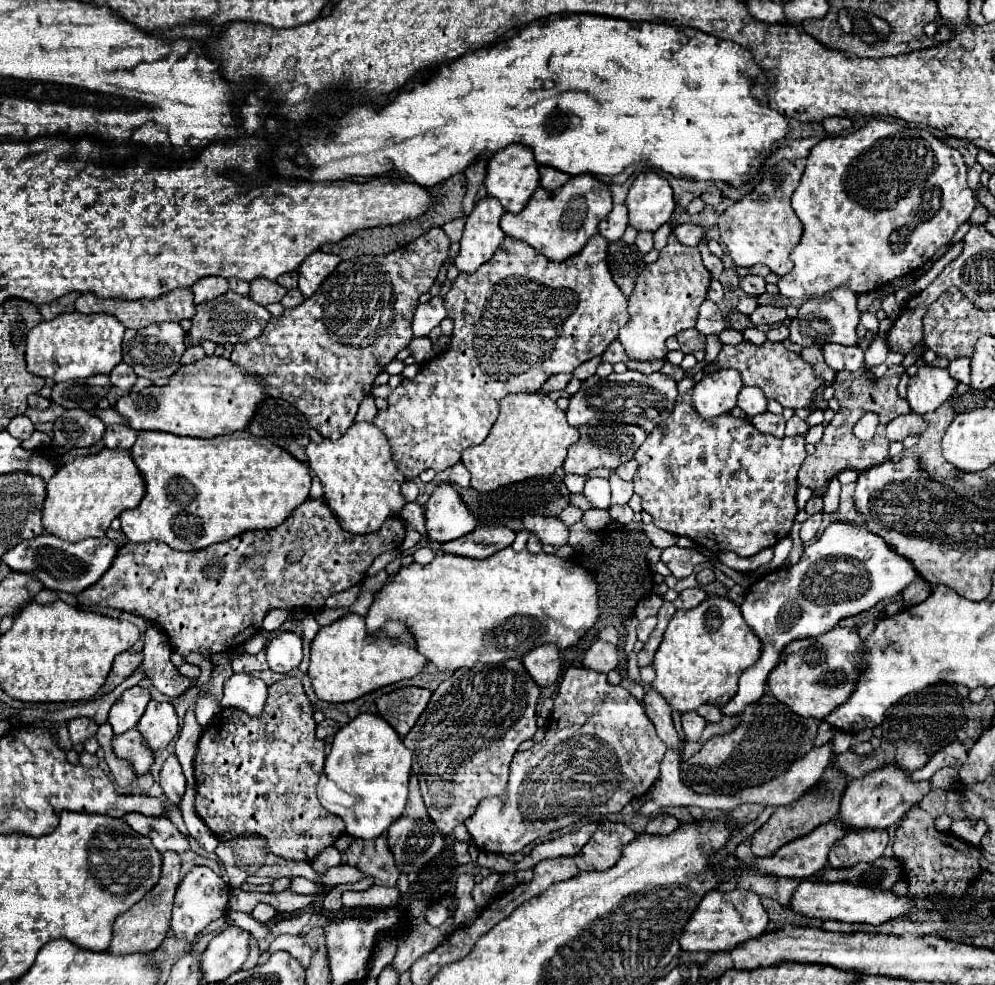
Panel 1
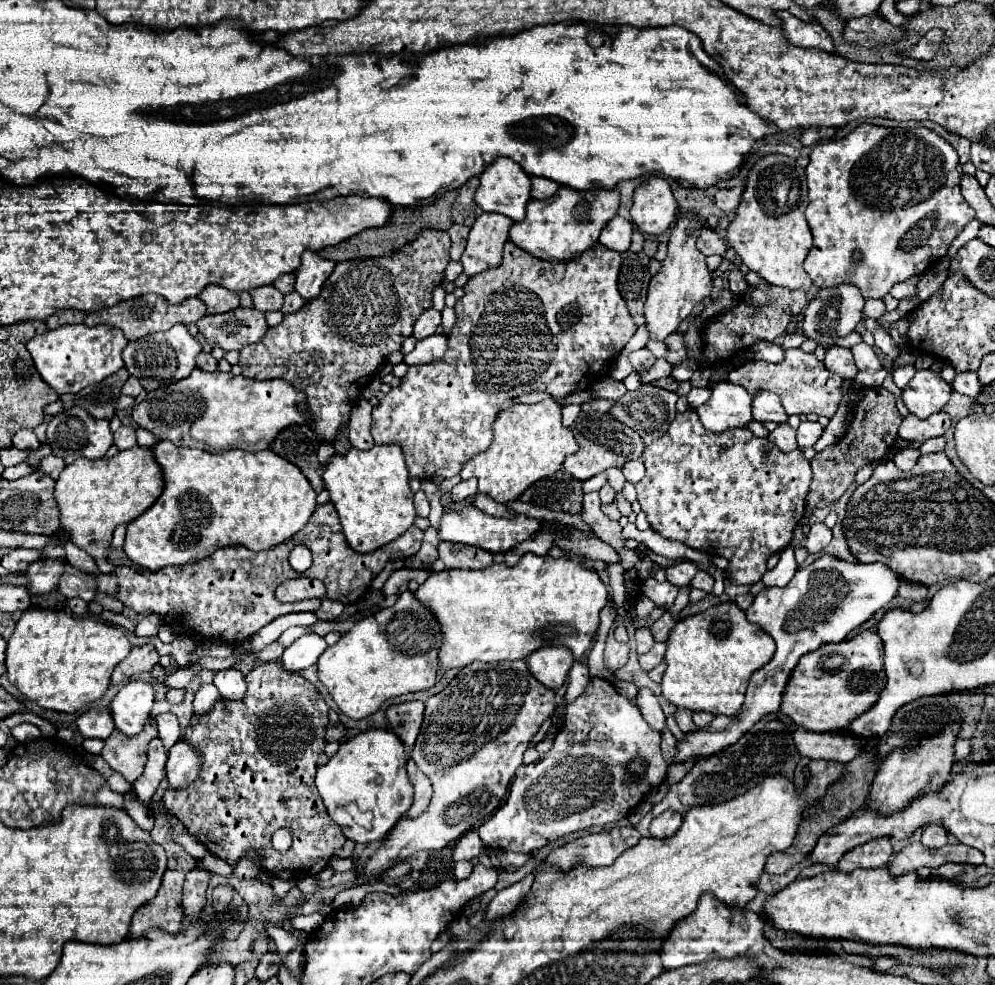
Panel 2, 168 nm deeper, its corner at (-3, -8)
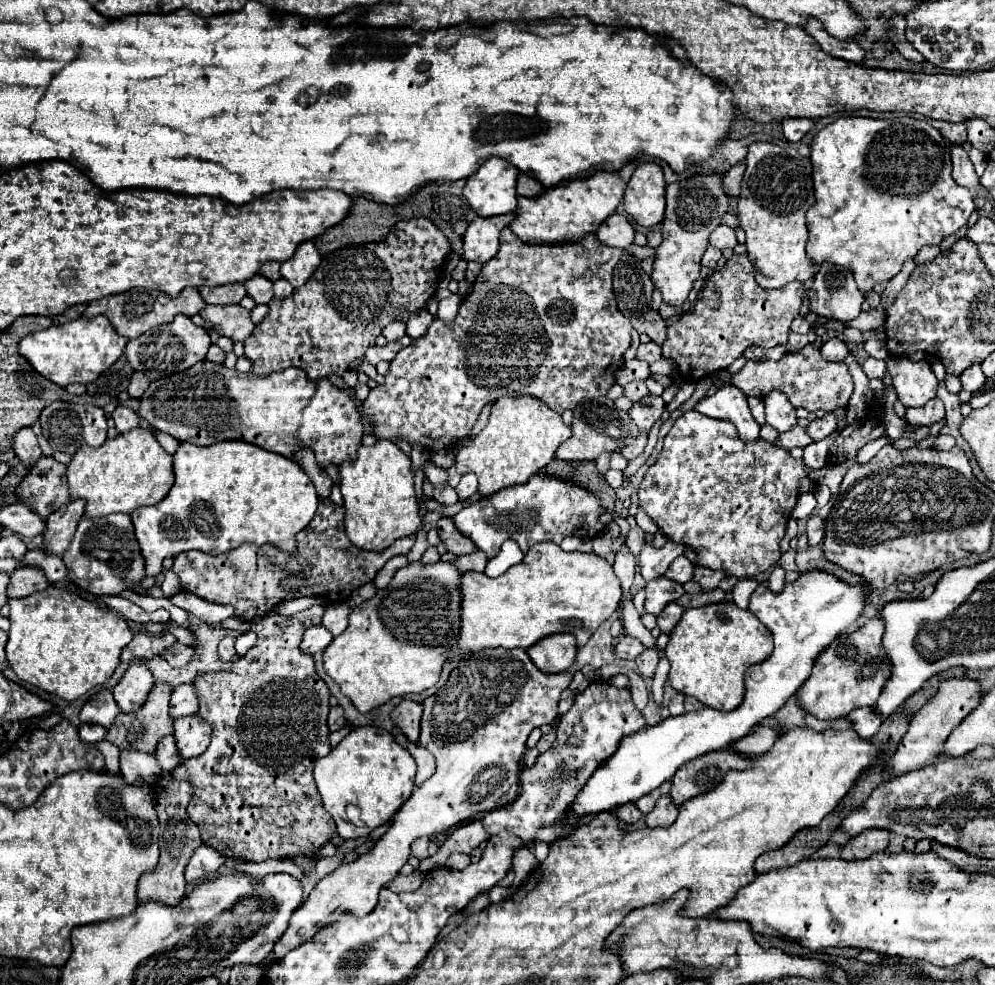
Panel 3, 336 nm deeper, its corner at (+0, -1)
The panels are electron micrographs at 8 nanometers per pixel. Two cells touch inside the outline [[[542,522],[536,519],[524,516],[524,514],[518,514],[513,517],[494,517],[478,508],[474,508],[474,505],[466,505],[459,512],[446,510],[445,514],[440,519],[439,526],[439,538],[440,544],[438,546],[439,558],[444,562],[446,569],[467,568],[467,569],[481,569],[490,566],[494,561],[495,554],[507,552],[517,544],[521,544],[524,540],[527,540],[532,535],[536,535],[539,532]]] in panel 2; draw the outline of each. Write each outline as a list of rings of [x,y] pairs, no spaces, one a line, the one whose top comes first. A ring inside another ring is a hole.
[[[468,504],[459,512],[445,511],[442,519],[440,519],[439,538],[440,541],[468,544],[492,552],[492,554],[500,554],[507,552],[517,544],[521,544],[530,536],[536,535],[536,532],[539,532],[541,523],[536,519],[524,516],[524,514],[513,517],[494,517],[481,512],[478,508],[474,508],[474,505]]]
[[[441,541],[438,546],[439,558],[446,569],[481,569],[490,566],[495,554],[468,544]]]

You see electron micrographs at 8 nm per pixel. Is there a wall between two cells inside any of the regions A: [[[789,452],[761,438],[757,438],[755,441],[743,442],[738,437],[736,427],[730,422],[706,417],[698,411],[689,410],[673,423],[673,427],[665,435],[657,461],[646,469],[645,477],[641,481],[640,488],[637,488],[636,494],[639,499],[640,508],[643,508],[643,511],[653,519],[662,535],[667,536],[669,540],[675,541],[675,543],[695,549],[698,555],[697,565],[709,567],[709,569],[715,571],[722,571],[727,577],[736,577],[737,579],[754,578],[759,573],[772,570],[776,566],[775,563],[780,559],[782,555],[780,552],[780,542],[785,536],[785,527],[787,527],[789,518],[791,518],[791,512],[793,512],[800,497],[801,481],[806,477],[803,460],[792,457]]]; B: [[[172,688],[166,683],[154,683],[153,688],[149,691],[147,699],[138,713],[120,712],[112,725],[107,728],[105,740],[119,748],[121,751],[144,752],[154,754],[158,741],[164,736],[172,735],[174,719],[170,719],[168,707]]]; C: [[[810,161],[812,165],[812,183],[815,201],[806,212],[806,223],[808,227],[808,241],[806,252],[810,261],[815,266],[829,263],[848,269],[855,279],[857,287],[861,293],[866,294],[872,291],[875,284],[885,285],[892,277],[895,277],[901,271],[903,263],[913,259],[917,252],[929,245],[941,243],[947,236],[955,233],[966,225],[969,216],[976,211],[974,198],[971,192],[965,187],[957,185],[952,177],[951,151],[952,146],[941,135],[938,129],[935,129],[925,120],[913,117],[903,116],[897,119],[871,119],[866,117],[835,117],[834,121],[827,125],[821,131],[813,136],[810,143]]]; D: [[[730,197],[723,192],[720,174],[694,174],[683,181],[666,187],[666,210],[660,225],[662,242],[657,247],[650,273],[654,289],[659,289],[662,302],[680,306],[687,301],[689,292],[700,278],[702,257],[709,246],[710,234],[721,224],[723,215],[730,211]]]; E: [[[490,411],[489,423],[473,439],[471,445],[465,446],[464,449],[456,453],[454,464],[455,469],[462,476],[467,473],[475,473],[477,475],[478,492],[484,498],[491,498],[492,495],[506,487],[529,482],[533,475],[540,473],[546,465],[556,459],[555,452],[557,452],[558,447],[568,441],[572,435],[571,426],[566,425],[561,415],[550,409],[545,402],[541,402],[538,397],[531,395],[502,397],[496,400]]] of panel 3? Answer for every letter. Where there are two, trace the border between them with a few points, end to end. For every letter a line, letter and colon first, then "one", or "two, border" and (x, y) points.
A: one
B: one
C: one
D: one
E: one

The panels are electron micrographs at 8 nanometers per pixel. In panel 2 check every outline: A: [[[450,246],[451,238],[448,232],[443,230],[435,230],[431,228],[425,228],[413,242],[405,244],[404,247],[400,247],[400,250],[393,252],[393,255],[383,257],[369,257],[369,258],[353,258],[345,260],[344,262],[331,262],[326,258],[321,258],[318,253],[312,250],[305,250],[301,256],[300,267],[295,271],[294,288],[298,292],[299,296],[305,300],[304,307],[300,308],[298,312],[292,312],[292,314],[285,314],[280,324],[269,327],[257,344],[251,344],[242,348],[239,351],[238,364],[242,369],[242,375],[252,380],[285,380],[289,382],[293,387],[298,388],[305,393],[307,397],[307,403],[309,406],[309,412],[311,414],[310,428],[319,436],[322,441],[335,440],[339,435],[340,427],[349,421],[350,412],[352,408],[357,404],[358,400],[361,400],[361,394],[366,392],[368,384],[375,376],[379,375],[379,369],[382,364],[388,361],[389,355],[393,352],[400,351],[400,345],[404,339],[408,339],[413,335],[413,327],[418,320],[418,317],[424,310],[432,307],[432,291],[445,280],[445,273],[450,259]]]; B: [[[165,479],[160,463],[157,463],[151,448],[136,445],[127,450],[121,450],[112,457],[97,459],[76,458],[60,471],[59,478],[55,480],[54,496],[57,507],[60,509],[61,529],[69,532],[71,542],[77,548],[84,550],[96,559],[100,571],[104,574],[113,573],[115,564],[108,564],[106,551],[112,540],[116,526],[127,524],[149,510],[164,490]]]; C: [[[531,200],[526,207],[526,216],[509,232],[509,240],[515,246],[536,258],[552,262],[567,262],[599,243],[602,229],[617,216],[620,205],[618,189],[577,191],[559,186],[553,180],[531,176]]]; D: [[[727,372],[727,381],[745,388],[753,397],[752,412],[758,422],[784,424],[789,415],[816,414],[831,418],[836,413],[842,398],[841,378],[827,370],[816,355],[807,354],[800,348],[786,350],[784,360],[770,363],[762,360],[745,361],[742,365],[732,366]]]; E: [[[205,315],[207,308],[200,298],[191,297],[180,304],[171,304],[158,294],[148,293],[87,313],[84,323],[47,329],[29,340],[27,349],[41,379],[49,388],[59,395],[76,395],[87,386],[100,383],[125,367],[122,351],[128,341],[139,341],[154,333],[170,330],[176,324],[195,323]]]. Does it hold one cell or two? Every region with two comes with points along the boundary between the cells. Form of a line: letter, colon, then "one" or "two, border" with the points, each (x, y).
A: two, border (335, 263), (327, 278), (321, 284), (317, 294), (305, 301)
B: one
C: two, border (560, 187), (547, 199), (531, 199)
D: two, border (752, 396), (757, 391), (767, 390), (773, 392), (780, 399), (784, 411), (788, 415)
E: two, border (82, 323), (90, 326), (98, 323), (113, 325), (129, 340)

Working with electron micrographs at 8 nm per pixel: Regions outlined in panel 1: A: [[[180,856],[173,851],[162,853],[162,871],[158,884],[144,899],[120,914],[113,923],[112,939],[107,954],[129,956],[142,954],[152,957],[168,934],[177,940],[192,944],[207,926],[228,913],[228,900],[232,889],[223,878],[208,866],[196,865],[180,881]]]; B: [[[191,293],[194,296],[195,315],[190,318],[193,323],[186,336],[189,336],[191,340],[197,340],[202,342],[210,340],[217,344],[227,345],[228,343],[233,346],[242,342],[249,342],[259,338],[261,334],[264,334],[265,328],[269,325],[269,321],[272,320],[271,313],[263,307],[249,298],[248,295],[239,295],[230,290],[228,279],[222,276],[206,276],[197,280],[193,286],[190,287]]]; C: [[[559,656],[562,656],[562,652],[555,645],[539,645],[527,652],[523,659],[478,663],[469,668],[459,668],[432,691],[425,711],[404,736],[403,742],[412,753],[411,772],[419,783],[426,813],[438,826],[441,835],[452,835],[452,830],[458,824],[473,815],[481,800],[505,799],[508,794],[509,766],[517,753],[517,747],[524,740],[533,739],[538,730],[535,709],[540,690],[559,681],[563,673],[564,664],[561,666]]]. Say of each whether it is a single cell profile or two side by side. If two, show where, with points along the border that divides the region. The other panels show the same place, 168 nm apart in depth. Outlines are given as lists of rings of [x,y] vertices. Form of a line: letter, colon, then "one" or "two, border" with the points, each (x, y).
A: two, border (180, 881), (173, 896), (169, 921), (171, 933)
B: two, border (229, 290), (208, 301), (196, 304)
C: two, border (522, 659), (522, 665), (540, 689)

